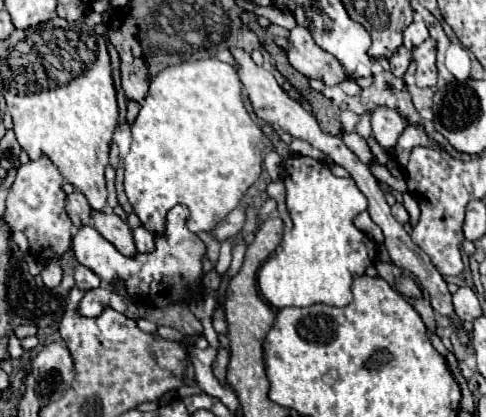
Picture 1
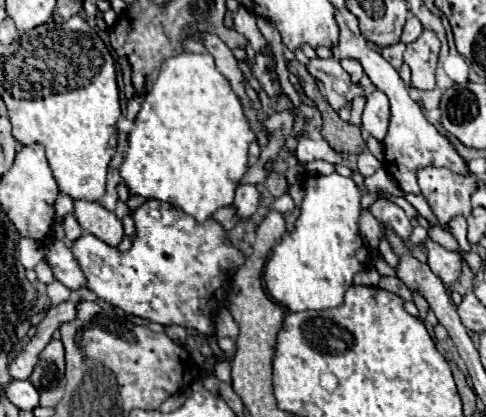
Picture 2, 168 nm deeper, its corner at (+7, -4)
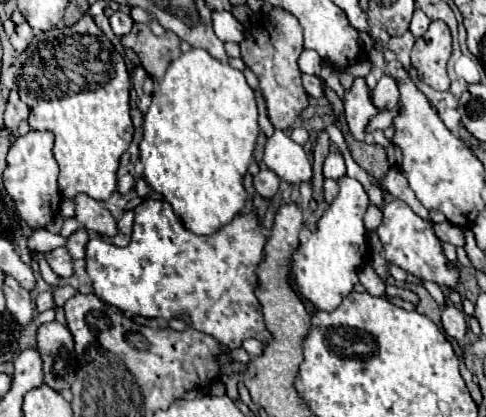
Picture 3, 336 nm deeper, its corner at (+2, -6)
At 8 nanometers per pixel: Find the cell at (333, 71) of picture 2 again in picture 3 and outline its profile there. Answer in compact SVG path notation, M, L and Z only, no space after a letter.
M355 78L355 84L349 92L345 92L345 118L351 128L351 134L359 140L365 142L367 138L367 124L371 122L373 116L377 116L381 110L371 104L369 100L369 88L363 78Z

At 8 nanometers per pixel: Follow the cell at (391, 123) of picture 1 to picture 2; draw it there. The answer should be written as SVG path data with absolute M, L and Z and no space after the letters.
M374 90L366 100L368 102L366 102L366 108L362 114L362 128L368 130L378 142L382 142L388 132L388 124L390 124L388 98L380 90Z

